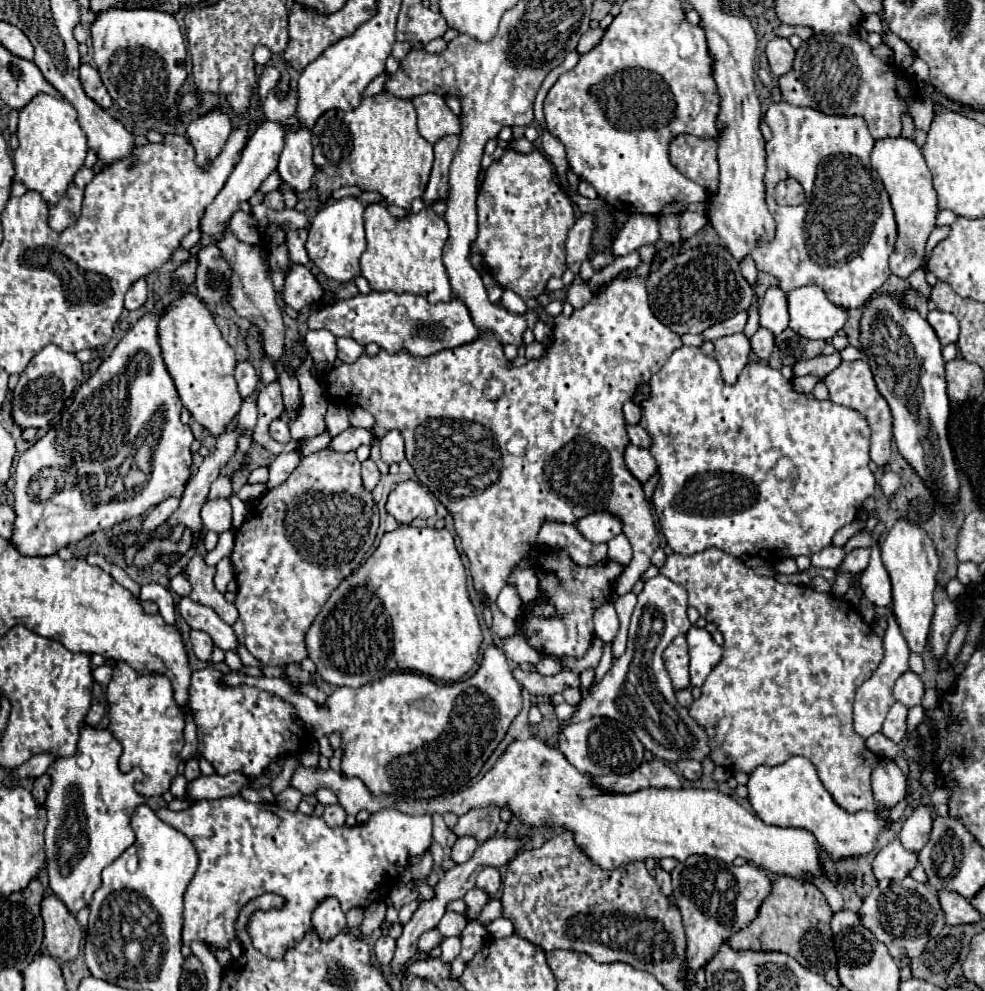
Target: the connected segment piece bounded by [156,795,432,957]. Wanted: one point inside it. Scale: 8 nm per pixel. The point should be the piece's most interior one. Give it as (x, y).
(274, 851)

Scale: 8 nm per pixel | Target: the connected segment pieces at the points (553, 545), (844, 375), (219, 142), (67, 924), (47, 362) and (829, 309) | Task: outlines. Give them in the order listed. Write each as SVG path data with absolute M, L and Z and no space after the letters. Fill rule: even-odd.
M544 521L536 545L544 549L568 549L568 553L572 553L572 559L578 565L592 565L592 561L604 561L608 555L606 543L592 543L576 529L574 523L560 521Z
M858 359L858 361L842 361L826 379L824 379L828 391L830 391L830 401L850 407L854 411L858 411L870 427L870 459L876 465L886 465L890 459L890 443L892 443L892 415L888 409L886 399L878 393L876 383L872 379L870 367L866 361Z
M226 107L208 111L196 121L190 121L188 139L196 149L196 163L200 167L208 165L222 151L230 131L232 131L232 117Z
M50 895L42 901L42 919L44 919L44 949L62 963L74 961L80 951L82 929L76 923L76 917L68 913L66 905Z
M46 345L30 363L28 367L20 373L20 381L14 389L14 421L22 427L46 427L52 423L56 415L64 409L64 403L72 397L74 389L82 383L84 371L82 363L72 355L62 351L56 345Z
M816 285L794 289L786 299L790 329L804 339L830 341L848 319L848 311L832 305L826 293Z

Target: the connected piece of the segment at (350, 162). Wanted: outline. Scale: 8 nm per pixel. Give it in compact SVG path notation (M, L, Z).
M388 91L364 97L352 111L330 109L324 113L312 127L312 145L316 165L314 193L322 203L328 201L332 191L356 185L362 191L380 193L390 205L410 209L412 201L424 195L434 163L432 145L416 129L412 101L394 97Z

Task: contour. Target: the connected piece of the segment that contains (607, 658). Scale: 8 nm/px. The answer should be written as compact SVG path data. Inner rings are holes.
M606 645L604 647L604 659L602 659L602 663L596 667L596 677L600 679L600 677L604 677L604 673L610 669L610 665L612 665L612 649L610 649L612 645Z

